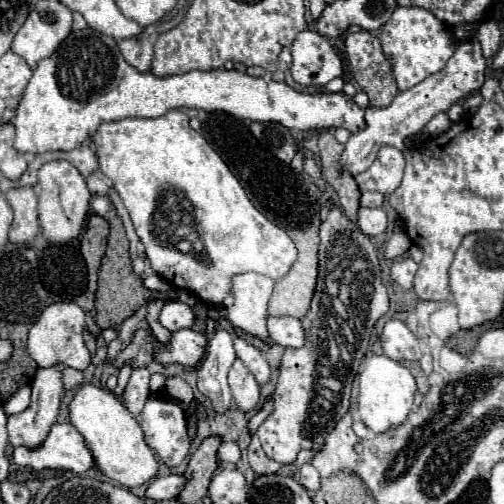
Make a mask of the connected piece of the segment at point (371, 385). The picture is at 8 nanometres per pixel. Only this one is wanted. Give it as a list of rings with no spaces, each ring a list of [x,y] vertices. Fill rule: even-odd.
[[[388,356],[366,358],[366,362],[360,368],[360,396],[358,396],[360,420],[376,434],[402,424],[408,412],[412,410],[414,392],[416,392],[416,382],[406,366]]]

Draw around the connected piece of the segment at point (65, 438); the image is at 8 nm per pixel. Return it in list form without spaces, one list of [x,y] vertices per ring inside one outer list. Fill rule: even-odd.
[[[54,422],[42,444],[34,448],[16,446],[12,456],[18,466],[28,468],[30,472],[40,472],[44,468],[62,468],[82,474],[94,466],[92,454],[74,426],[58,422]]]

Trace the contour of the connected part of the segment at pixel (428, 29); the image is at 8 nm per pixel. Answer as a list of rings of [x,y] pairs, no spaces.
[[[424,8],[394,10],[392,18],[382,26],[380,40],[384,54],[392,60],[394,78],[400,90],[408,90],[418,82],[422,82],[426,76],[442,70],[456,48],[450,30]]]

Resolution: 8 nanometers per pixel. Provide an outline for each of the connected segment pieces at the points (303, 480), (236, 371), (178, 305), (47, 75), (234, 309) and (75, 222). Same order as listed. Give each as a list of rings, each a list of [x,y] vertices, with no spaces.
[[[304,464],[300,468],[300,484],[310,492],[316,492],[320,488],[320,474],[312,464]]]
[[[236,360],[228,372],[228,382],[230,382],[230,392],[236,402],[236,406],[244,412],[256,408],[260,400],[260,386],[250,374],[250,370],[244,366],[242,360]]]
[[[168,300],[160,312],[160,324],[168,328],[170,332],[182,330],[182,328],[192,328],[194,324],[194,314],[188,304],[180,300]]]
[[[84,28],[78,32],[72,32],[58,50],[50,56],[38,62],[36,70],[32,72],[32,78],[24,90],[24,94],[18,100],[14,126],[16,126],[16,142],[14,146],[20,152],[30,154],[42,154],[48,150],[72,150],[74,146],[82,144],[88,136],[92,136],[100,122],[110,120],[124,120],[124,118],[160,118],[172,108],[200,108],[206,112],[222,110],[228,112],[240,120],[254,120],[254,122],[278,122],[286,128],[294,130],[330,130],[330,128],[344,128],[348,132],[362,130],[366,126],[364,120],[364,108],[360,108],[354,98],[338,92],[338,94],[308,94],[308,92],[296,92],[284,82],[266,82],[264,78],[250,76],[246,72],[238,70],[190,70],[186,74],[174,74],[170,78],[158,78],[152,72],[142,74],[140,70],[134,70],[118,50],[118,44],[114,38],[104,36],[92,28]]]
[[[246,272],[234,274],[232,278],[232,294],[234,304],[228,308],[228,322],[248,334],[258,336],[264,342],[268,340],[266,332],[266,304],[272,294],[274,282],[264,274]]]
[[[66,160],[46,162],[38,172],[40,184],[40,200],[38,200],[38,218],[42,226],[42,234],[46,240],[54,244],[64,244],[74,240],[84,224],[90,204],[90,190],[86,186],[86,178],[78,172],[78,168]]]

